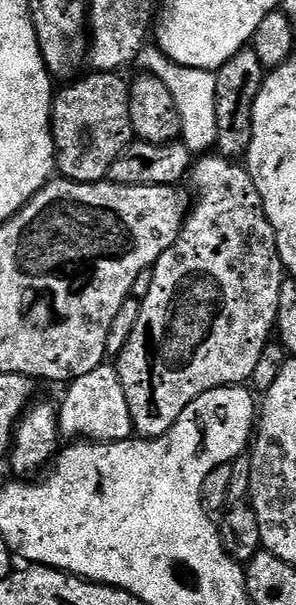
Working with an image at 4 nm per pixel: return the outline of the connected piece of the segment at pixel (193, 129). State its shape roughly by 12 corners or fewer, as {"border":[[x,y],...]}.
{"border":[[146,45],[139,70],[178,104],[180,139],[208,153],[218,137],[216,76]]}

